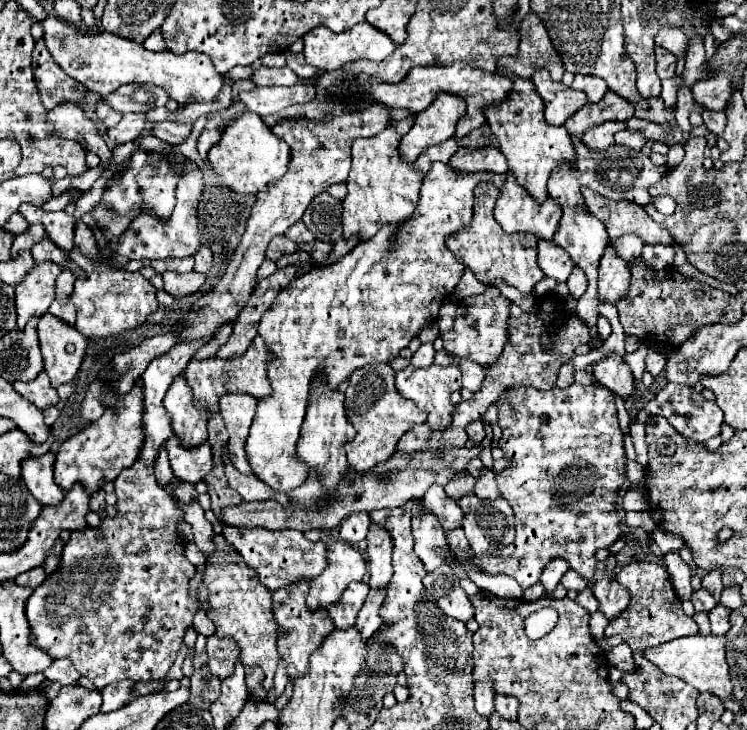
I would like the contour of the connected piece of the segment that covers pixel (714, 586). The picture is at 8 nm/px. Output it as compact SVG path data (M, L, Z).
M713 570L713 572L705 574L705 576L703 576L703 588L705 588L707 592L711 592L713 598L719 602L719 594L721 594L721 590L723 590L721 570Z

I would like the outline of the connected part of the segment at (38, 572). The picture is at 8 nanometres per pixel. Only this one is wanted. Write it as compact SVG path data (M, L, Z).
M35 568L35 570L27 570L27 574L19 574L19 578L15 578L15 584L19 586L27 586L27 588L37 588L43 584L43 580L47 578L47 574L43 572L43 568Z

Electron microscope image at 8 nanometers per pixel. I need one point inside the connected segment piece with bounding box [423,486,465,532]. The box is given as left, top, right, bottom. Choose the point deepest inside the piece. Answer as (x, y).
(448, 513)

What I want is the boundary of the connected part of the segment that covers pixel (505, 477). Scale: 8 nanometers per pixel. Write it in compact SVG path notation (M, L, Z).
M571 384L569 388L561 390L561 388L551 388L547 392L541 392L537 388L531 388L531 386L515 386L515 388L509 388L501 400L499 400L499 424L501 424L501 430L503 430L503 436L499 440L499 446L501 450L505 452L505 458L509 458L509 466L497 474L497 484L499 484L499 492L501 496L511 504L513 512L515 512L515 528L517 528L517 534L515 534L515 542L497 550L495 554L473 554L473 562L475 566L481 566L485 572L489 574L509 574L513 576L519 586L523 590L531 588L535 582L539 582L539 576L545 568L545 564L553 558L563 558L571 564L573 570L577 570L583 578L591 580L593 574L595 574L595 552L599 548L609 548L615 540L619 540L623 536L623 530L621 530L621 518L617 518L617 508L615 508L615 494L617 490L623 486L623 480L625 480L625 464L627 464L627 458L625 458L625 450L623 450L623 432L619 428L619 422L617 422L617 408L615 408L615 394L603 386L581 386L581 384Z

